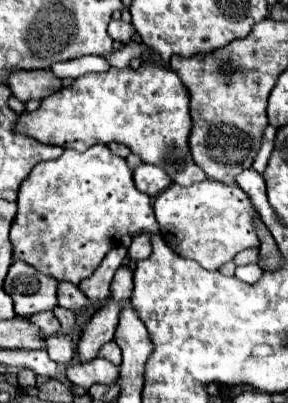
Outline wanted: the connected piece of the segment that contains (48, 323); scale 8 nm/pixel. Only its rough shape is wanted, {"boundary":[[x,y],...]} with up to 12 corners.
{"boundary":[[44,311],[29,318],[45,340],[57,336],[59,320],[52,311]]}

